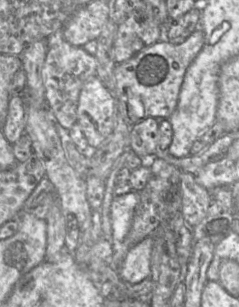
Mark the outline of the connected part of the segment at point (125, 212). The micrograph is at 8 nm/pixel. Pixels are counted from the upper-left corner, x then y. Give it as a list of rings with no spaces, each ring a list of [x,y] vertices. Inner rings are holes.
[[[131,191],[121,196],[115,196],[111,204],[111,224],[112,224],[111,244],[113,248],[113,260],[118,265],[119,274],[120,274],[121,263],[124,261],[126,254],[130,250],[129,247],[125,245],[125,238],[131,229],[135,209],[138,203],[139,203],[139,192]]]

